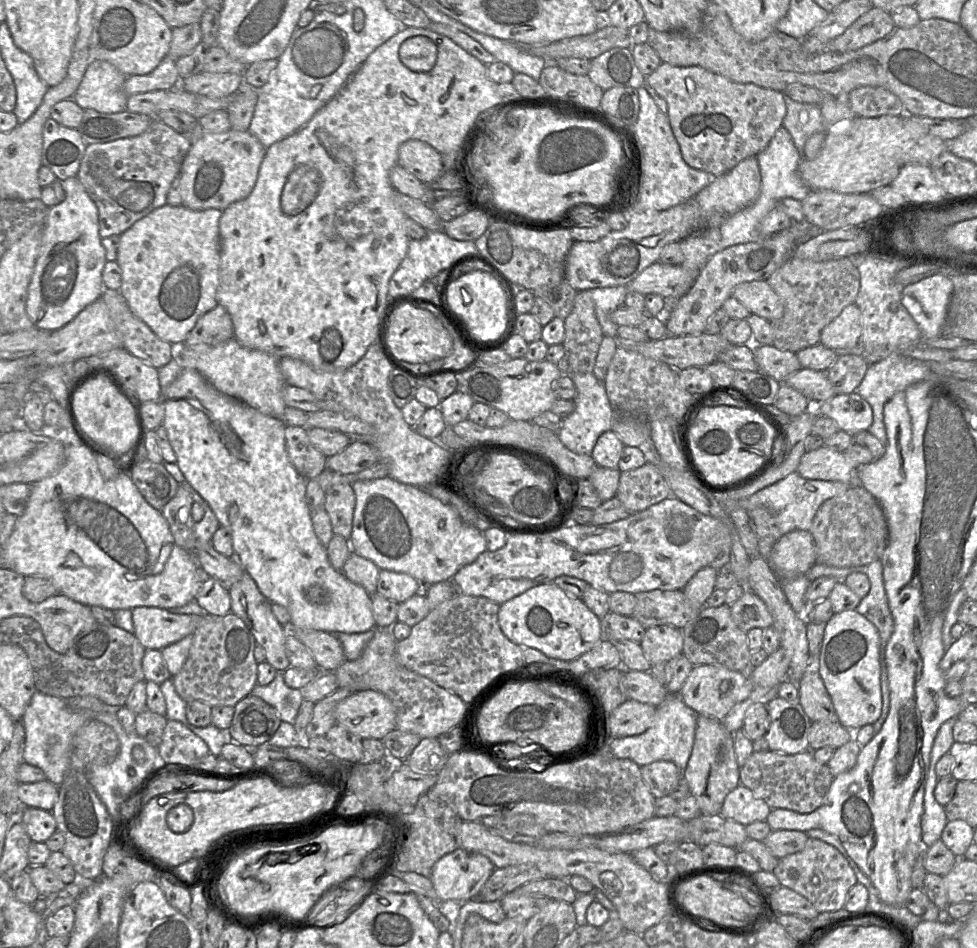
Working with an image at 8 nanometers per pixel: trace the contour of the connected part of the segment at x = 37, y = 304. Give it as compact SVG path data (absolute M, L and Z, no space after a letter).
M77 176L61 183L65 200L48 210L26 299L26 313L34 327L49 332L65 326L86 306L101 297L104 291L102 272L107 262L99 236L95 203Z

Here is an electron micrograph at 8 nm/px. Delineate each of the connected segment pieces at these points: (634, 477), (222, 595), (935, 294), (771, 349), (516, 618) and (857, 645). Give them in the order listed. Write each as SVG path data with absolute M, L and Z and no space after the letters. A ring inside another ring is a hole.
M646 462L620 474L616 497L630 514L643 511L670 496L666 480L652 463Z
M204 577L195 600L210 615L224 616L231 610L228 588L213 577Z
M933 274L903 288L901 302L917 323L922 340L943 332L952 293L952 278L943 274Z
M753 345L758 371L785 383L789 375L802 368L796 353L774 345Z
M554 583L534 586L500 605L498 623L513 643L535 648L552 659L572 661L603 640L603 622L581 598L572 597Z
M855 609L835 613L826 623L816 669L830 695L838 722L855 731L873 724L882 712L881 642L877 628Z

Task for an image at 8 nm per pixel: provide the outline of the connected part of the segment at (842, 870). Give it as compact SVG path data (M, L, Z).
M809 838L800 852L780 858L772 872L781 886L807 898L818 913L844 908L849 890L857 883L856 875L846 858L834 846L814 838Z

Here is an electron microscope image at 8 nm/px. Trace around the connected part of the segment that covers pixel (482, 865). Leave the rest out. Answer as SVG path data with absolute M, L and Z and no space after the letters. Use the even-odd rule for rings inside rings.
M458 847L435 863L430 880L441 901L454 900L463 903L477 897L494 870L495 866L486 856Z

